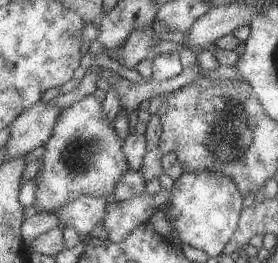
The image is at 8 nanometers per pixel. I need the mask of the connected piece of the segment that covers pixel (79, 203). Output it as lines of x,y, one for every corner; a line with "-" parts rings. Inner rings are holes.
81,195
74,201
69,201
63,207
56,209
53,214
62,218
63,229
75,227
87,238
89,232
104,221
107,207
108,203
105,197

